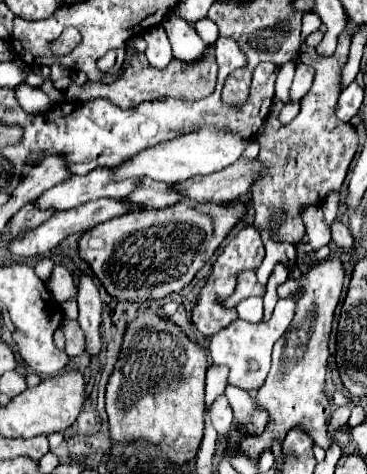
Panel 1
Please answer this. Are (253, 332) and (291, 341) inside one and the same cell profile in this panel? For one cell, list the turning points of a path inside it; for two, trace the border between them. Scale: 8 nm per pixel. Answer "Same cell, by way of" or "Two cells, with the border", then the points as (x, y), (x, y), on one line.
Two cells, with the border (257, 391), (263, 386), (268, 377), (274, 344), (285, 334), (295, 316), (295, 298), (280, 298)

